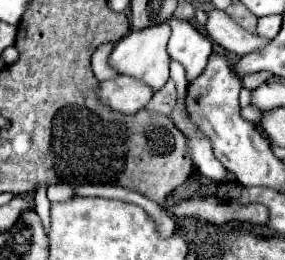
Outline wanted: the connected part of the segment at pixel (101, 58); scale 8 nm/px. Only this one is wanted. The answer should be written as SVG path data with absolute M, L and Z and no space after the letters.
M105 43L105 45L101 45L101 47L97 49L97 53L93 55L93 71L95 71L95 77L97 77L99 81L117 77L117 73L115 73L115 71L109 67L109 63L107 63L107 57L109 57L111 49L113 49L113 45L111 45L111 43Z

